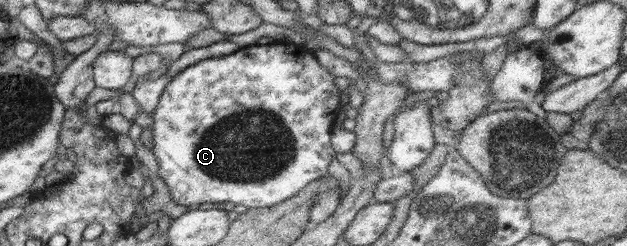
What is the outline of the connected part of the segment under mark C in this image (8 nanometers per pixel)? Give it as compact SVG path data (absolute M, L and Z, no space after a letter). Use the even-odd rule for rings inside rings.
M274 42L266 45L250 45L239 48L228 56L218 58L206 58L200 60L188 68L184 68L172 77L166 84L162 98L154 111L153 137L154 145L152 153L158 162L158 176L164 180L170 189L170 195L175 204L189 207L204 203L226 203L243 205L248 209L270 207L274 204L285 202L288 198L298 195L312 181L328 175L328 165L334 160L337 152L331 145L331 134L335 126L335 119L342 109L340 96L342 92L334 84L332 75L316 59L316 55L308 48L291 42Z

